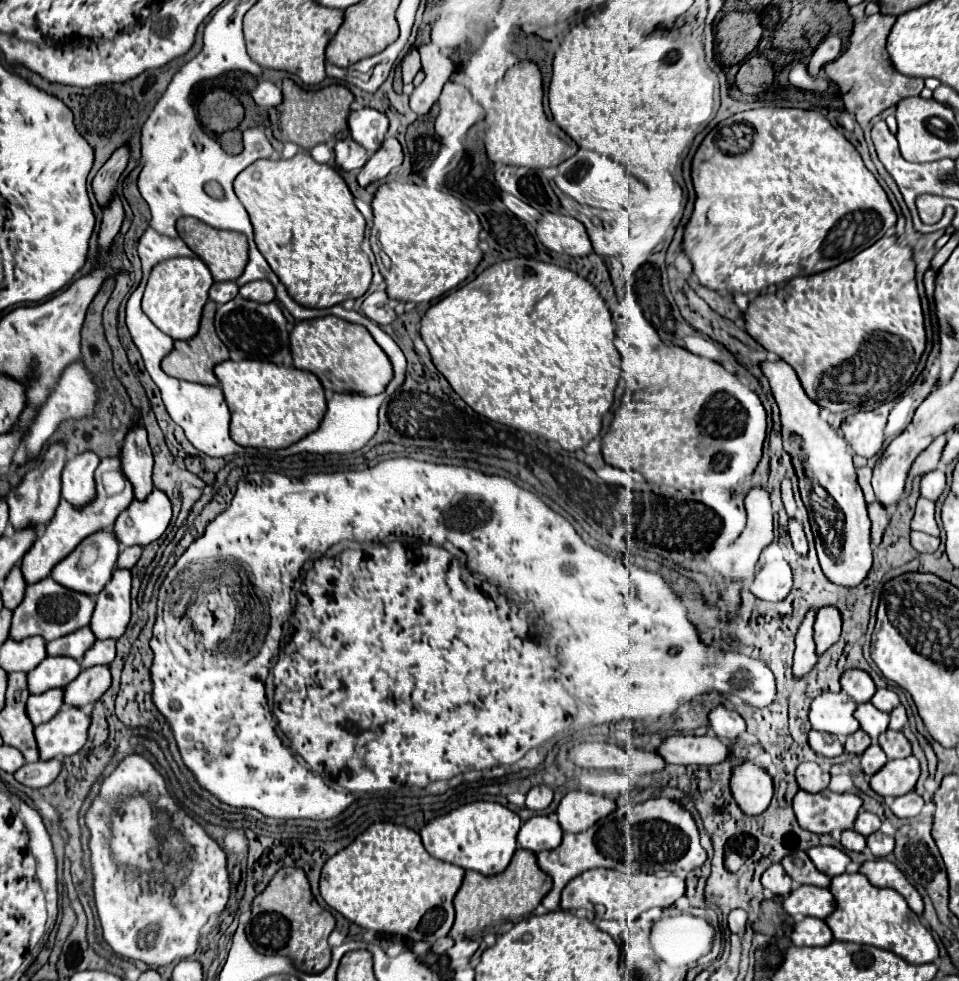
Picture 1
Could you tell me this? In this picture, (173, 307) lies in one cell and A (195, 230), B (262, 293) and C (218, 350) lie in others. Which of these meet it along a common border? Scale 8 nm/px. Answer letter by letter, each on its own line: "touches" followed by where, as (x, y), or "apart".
A: touches (207, 267)
B: apart
C: touches (198, 327)

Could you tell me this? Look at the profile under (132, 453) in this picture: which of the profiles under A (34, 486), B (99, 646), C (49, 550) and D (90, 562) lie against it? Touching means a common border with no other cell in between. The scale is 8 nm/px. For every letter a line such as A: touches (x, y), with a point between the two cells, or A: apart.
A: apart
B: apart
C: touches (125, 474)
D: apart

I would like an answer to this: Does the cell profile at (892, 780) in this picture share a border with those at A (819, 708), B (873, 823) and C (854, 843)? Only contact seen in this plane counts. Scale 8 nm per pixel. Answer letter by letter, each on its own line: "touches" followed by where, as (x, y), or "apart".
A: apart
B: apart
C: apart

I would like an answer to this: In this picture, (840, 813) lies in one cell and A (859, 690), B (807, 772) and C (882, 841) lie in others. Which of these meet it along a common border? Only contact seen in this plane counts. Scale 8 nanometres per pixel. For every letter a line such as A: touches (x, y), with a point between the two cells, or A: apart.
A: apart
B: touches (810, 791)
C: apart

